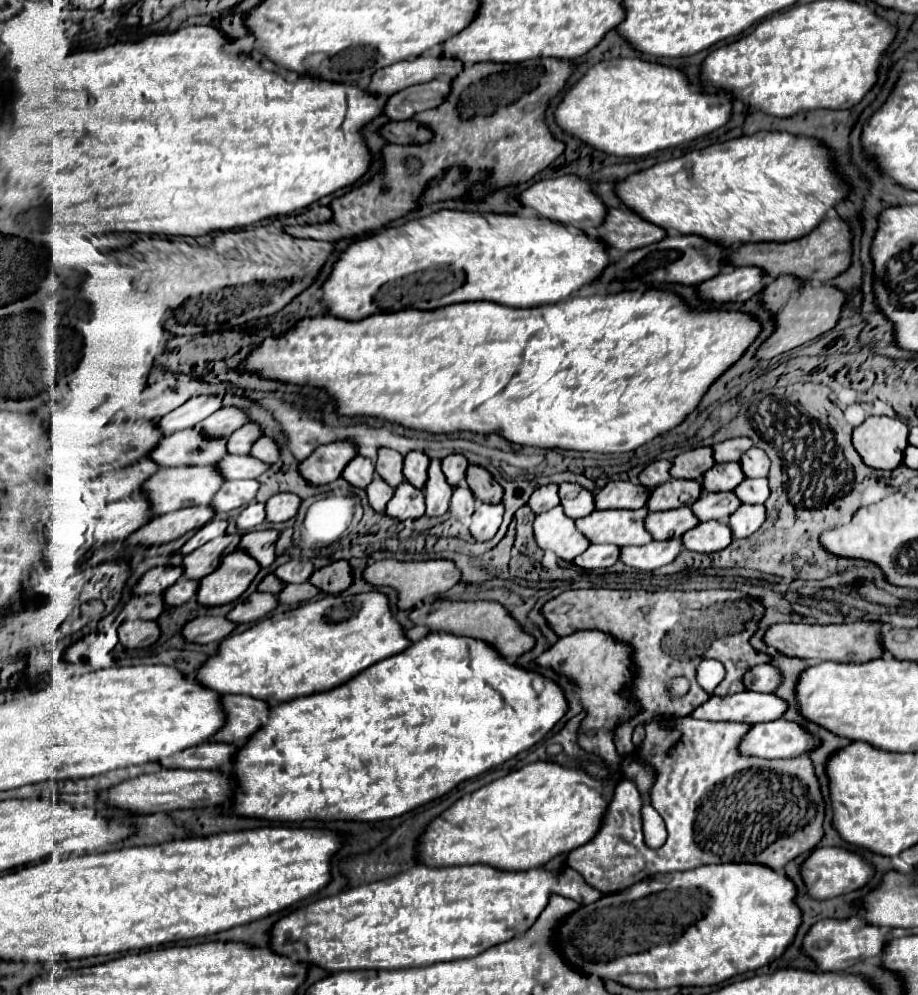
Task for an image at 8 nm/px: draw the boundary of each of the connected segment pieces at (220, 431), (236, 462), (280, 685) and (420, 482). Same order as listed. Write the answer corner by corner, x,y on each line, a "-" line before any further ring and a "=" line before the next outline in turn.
221,407
219,411
209,415
199,425
203,427
203,431
207,435
225,437
225,435
231,435
233,431
237,431
239,427
243,427
249,421
251,419
247,415
247,409
243,409
243,407
=
227,455
217,463
227,475
227,479
257,479
265,471
273,467
273,463
265,463
253,455
=
381,591
359,595
327,595
319,601
275,613
243,633
221,641
219,653
195,673
197,681
223,695
241,693
267,703
329,691
363,669
407,649
411,641
397,623
389,597
=
411,451
409,455
405,455
405,465
403,465
405,479
415,487
425,487
429,463
431,463
429,455
425,455
423,451

